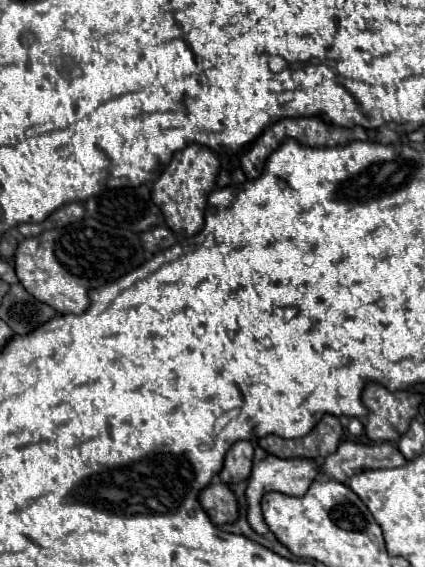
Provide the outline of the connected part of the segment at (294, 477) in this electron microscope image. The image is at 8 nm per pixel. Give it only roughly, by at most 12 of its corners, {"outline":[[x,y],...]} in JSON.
{"outline":[[267,455],[253,463],[247,521],[257,527],[257,501],[263,493],[303,495],[319,475],[313,459]]}

